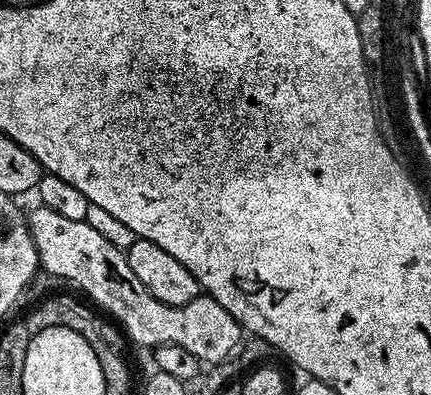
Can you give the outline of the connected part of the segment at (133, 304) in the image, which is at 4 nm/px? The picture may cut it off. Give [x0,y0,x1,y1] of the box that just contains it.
[29,207,241,363]

